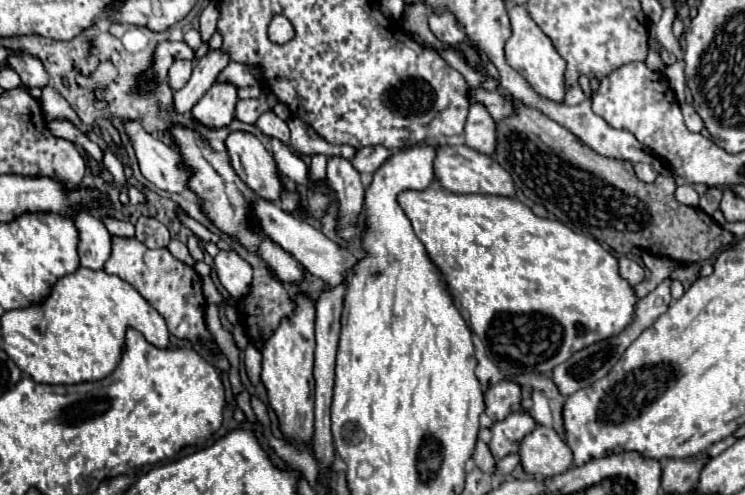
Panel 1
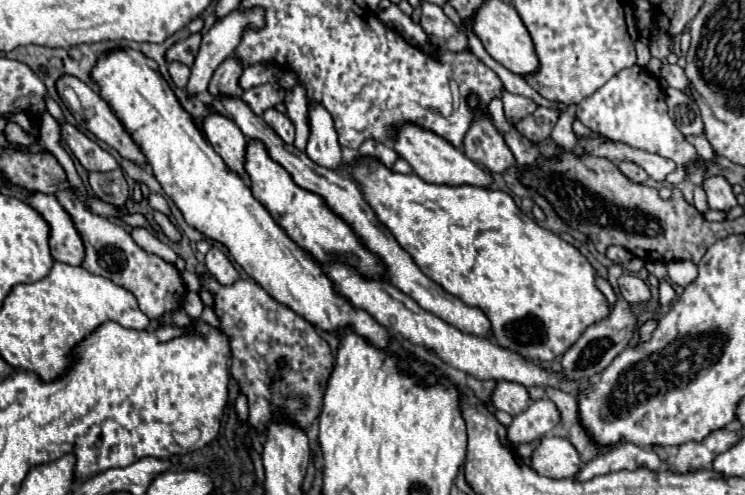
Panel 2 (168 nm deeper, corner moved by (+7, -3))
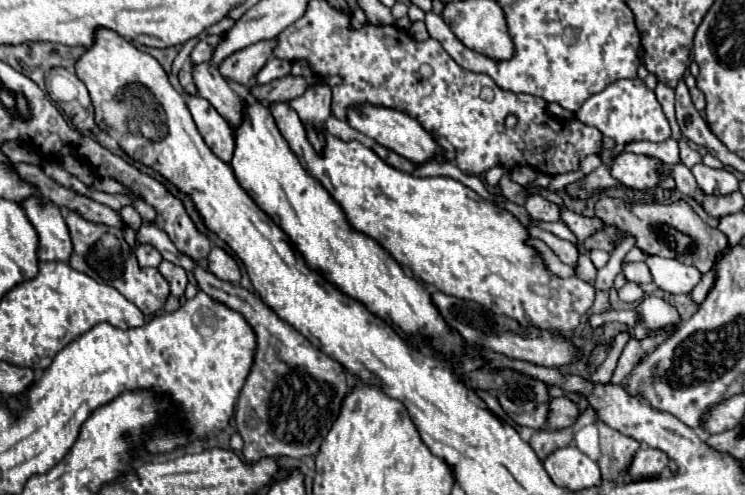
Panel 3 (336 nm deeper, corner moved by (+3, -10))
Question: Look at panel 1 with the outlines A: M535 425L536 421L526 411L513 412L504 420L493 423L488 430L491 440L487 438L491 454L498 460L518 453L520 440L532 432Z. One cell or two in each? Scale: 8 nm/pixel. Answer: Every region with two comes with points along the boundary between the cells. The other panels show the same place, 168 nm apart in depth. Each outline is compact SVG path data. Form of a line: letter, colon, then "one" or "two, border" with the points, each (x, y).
A: one

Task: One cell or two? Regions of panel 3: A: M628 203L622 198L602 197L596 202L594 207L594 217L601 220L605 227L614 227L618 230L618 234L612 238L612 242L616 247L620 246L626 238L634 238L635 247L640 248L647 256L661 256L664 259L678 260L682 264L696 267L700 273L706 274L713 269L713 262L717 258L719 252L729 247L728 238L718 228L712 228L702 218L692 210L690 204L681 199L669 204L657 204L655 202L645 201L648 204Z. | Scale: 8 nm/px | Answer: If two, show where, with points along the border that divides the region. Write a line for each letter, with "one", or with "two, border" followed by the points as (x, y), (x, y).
A: one

